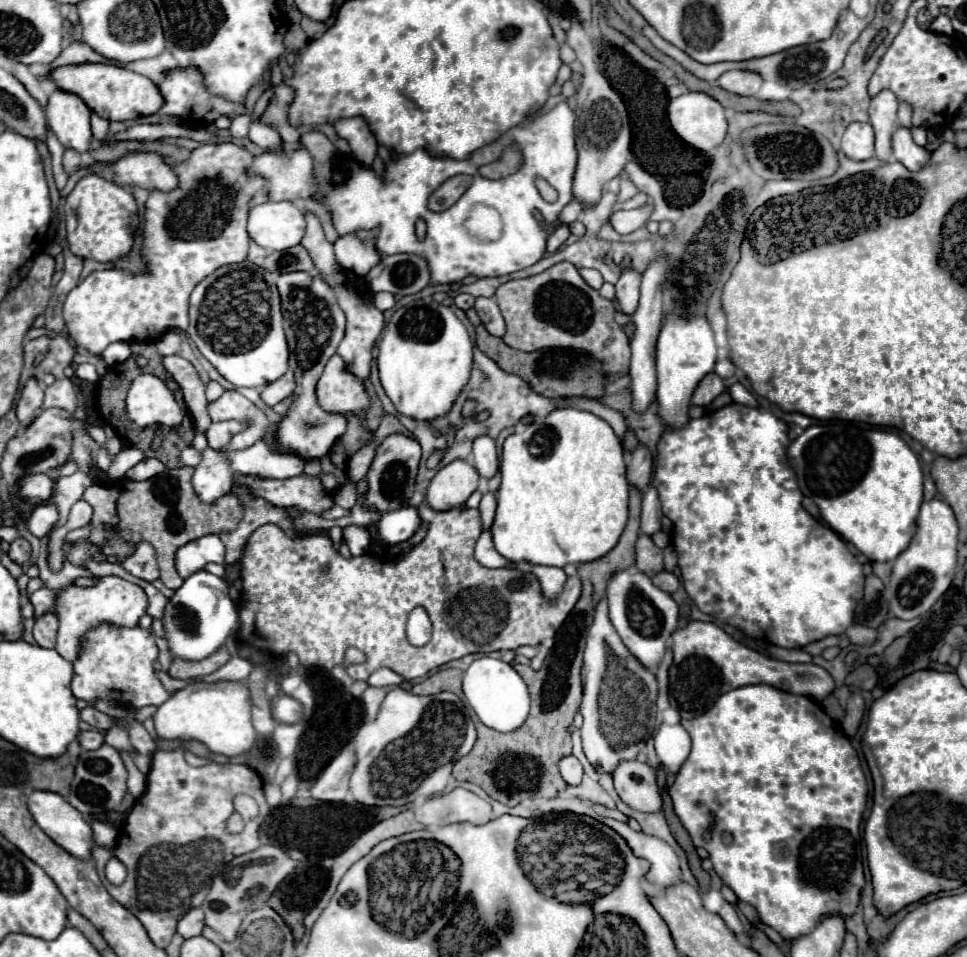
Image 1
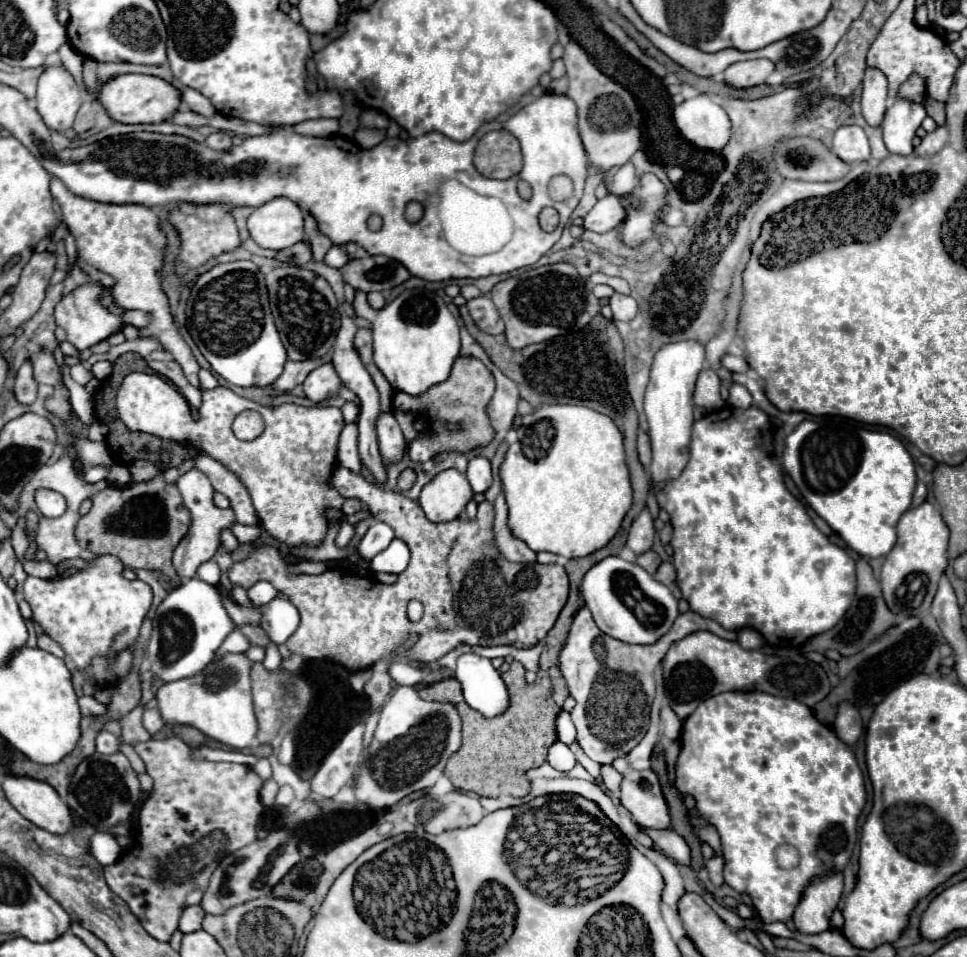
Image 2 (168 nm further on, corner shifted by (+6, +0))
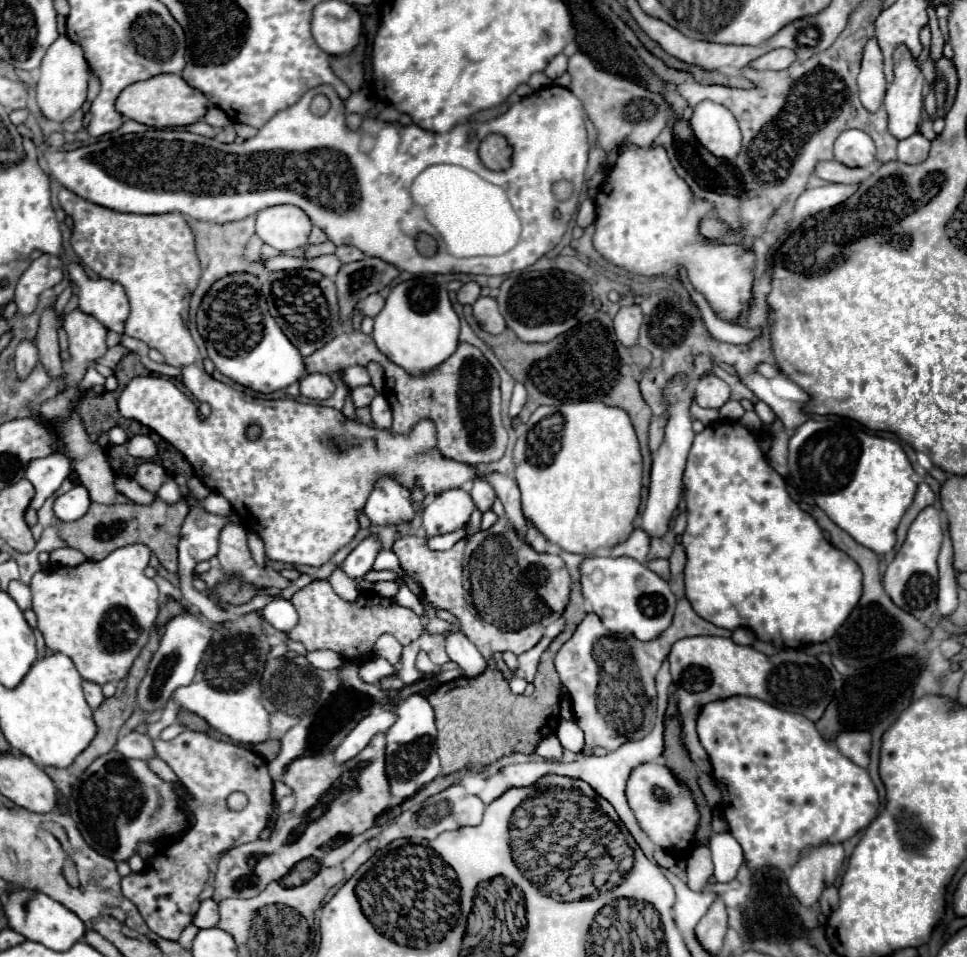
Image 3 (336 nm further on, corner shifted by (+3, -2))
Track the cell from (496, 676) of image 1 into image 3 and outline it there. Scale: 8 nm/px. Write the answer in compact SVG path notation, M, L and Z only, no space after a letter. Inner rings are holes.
M445 632L445 650L449 658L465 670L467 678L475 678L487 668L487 660L463 632Z

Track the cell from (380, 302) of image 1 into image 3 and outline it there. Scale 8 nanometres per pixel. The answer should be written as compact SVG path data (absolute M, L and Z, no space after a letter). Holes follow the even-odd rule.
M371 294L369 298L365 298L363 302L361 302L361 312L365 314L365 316L377 316L381 310L383 310L383 306L385 306L385 300L379 296L379 294Z

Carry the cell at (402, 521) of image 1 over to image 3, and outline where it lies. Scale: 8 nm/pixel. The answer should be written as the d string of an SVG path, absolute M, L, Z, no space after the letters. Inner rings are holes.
M369 536L369 538L365 538L347 558L345 558L345 562L343 562L343 572L349 576L349 578L353 578L353 580L359 580L359 578L363 578L369 570L371 570L371 566L373 566L373 562L375 562L375 558L377 558L377 554L379 554L379 540L377 538L373 538L373 536Z

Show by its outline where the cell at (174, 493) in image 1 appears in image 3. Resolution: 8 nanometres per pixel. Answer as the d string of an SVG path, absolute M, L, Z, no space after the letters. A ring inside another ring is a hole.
M155 500L151 506L139 506L139 504L113 504L103 506L97 502L91 502L89 512L75 520L75 522L61 522L57 520L57 532L59 538L69 546L81 550L89 560L103 560L113 550L145 542L151 552L159 558L159 562L169 570L177 572L177 542L179 542L179 528L189 512L189 506L185 500L177 504L165 504L163 500Z

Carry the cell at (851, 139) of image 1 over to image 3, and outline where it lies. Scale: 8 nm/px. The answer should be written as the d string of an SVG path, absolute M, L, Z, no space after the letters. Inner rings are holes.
M845 130L835 140L835 160L851 168L873 164L875 162L873 140L861 130Z

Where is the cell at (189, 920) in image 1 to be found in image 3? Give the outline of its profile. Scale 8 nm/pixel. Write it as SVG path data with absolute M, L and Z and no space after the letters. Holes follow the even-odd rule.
M205 900L201 902L201 908L195 914L193 924L197 928L213 928L219 922L219 904L215 900Z

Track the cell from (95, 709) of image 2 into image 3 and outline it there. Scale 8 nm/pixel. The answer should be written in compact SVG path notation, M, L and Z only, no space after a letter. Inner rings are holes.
M83 680L83 692L85 692L85 700L87 700L87 704L89 704L93 710L97 710L99 704L105 700L105 696L103 696L103 692L101 692L101 686L95 684L95 682Z

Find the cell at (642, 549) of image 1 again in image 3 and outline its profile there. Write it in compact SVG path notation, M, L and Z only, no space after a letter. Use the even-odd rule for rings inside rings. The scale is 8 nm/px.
M651 560L651 562L647 562L647 566L655 574L659 574L663 580L669 580L669 562L667 560Z

